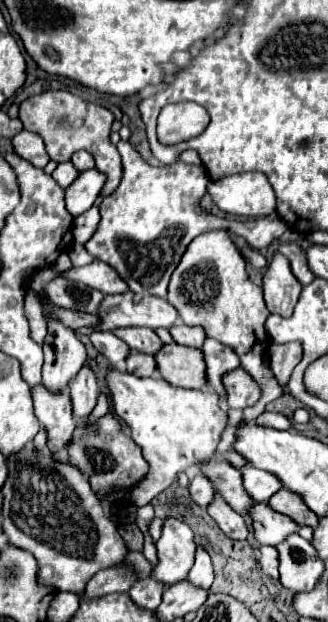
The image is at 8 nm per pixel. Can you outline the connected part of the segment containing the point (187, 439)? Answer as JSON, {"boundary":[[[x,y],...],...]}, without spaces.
{"boundary":[[[110,371],[106,385],[110,389],[116,415],[126,421],[130,435],[142,447],[142,453],[150,463],[148,475],[132,491],[132,501],[138,507],[150,503],[158,493],[170,487],[178,479],[178,473],[188,467],[204,465],[214,457],[228,425],[228,413],[220,407],[218,393],[212,393],[210,389],[180,389],[160,377],[140,379],[122,371]]]}

